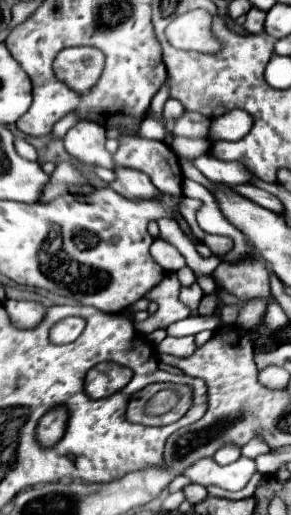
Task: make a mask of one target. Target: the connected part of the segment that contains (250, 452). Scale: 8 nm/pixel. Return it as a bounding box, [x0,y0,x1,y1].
[241,436,273,458]

